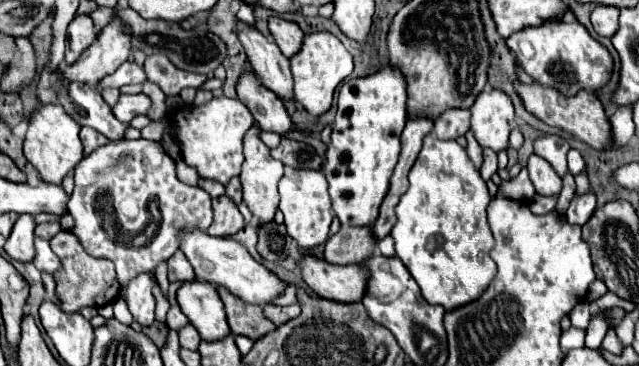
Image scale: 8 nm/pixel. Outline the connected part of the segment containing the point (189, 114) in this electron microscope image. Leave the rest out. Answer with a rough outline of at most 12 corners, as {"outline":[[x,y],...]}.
{"outline":[[238,99],[170,113],[182,161],[222,185],[254,125]]}

